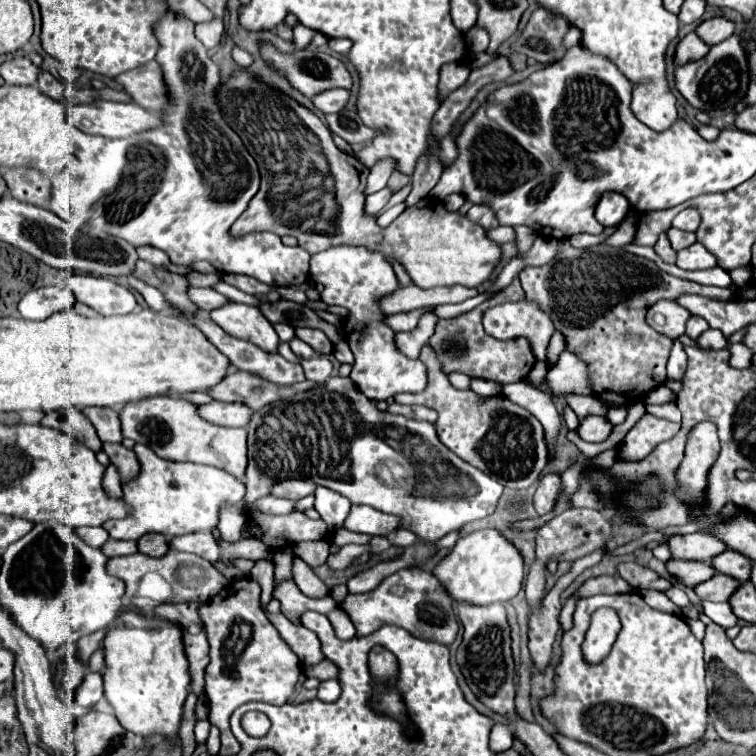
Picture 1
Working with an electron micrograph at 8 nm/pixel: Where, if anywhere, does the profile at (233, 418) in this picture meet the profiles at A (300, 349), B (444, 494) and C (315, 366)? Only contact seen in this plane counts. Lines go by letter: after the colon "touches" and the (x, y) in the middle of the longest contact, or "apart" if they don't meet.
A: apart
B: touches (250, 419)
C: apart

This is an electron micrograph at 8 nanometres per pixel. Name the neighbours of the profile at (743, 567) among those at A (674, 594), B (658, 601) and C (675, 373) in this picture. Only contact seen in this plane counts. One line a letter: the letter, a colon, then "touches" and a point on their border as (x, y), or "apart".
A: apart
B: apart
C: apart

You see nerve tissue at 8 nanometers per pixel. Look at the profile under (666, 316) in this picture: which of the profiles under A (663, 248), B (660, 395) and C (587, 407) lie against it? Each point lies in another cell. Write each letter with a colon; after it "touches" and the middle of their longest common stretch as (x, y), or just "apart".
A: apart
B: apart
C: apart

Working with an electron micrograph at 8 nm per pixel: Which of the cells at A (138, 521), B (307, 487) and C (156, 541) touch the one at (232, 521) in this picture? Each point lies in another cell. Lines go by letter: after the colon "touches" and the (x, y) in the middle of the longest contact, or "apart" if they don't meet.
A: touches (224, 504)
B: apart
C: apart

